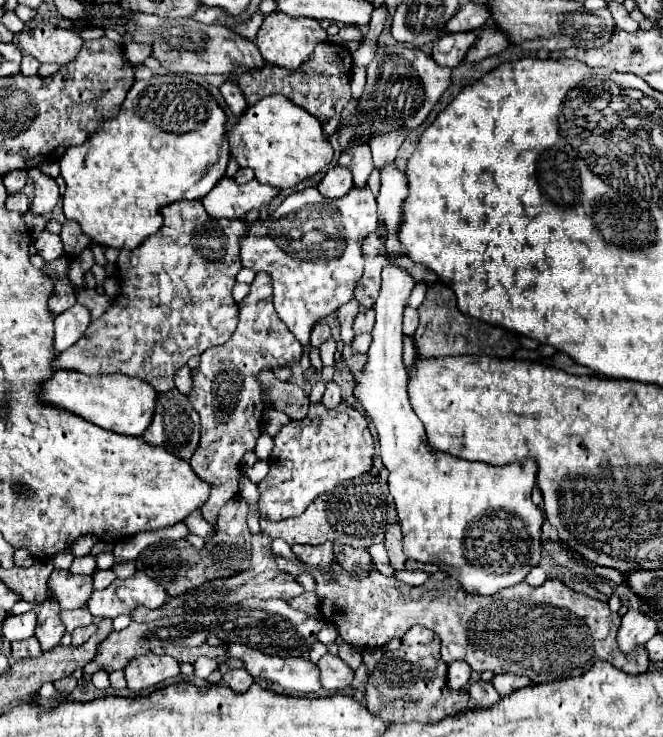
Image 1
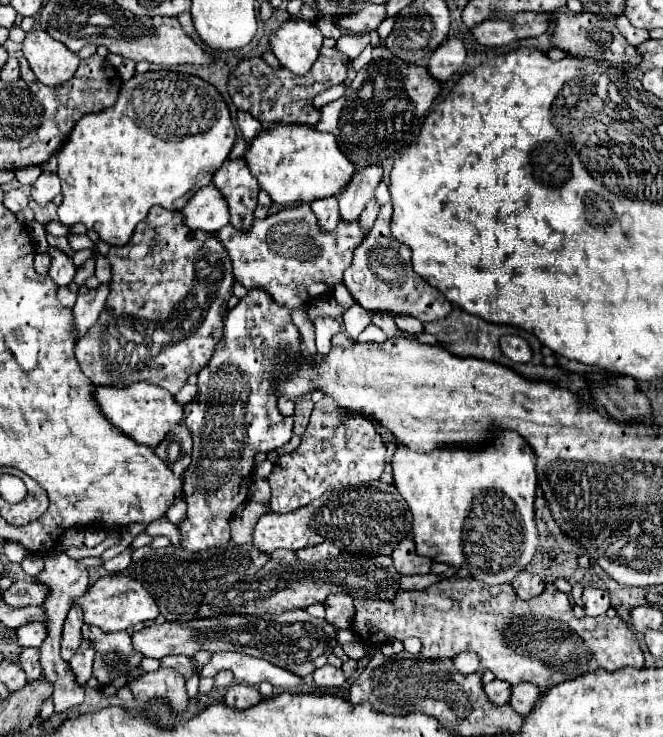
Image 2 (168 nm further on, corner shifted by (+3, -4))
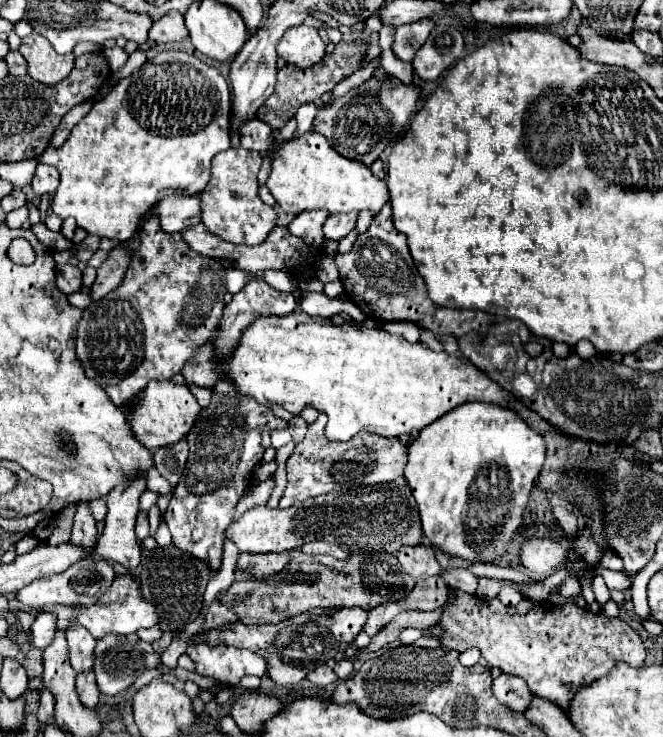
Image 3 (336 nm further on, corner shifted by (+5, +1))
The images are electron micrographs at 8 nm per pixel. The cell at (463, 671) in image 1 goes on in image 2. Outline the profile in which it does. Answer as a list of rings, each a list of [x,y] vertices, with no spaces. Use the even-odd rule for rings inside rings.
[[[459,653],[455,659],[455,667],[457,667],[457,671],[461,671],[461,673],[475,673],[475,671],[479,671],[479,661],[477,661],[477,655],[475,653]]]

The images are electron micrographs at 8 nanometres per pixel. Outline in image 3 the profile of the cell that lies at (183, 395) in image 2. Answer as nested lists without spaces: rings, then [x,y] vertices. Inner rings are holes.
[[[187,384],[187,388],[191,390],[191,394],[197,398],[197,402],[199,402],[201,406],[207,406],[207,404],[209,404],[211,392],[209,392],[207,388],[199,388],[199,386],[195,386],[195,384]]]

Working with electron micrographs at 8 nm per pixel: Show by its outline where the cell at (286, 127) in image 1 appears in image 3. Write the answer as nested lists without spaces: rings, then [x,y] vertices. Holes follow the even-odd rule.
[[[307,132],[299,138],[273,144],[267,156],[271,158],[271,170],[265,186],[277,204],[289,214],[317,208],[323,208],[331,214],[365,208],[379,212],[381,206],[389,200],[385,182],[375,178],[369,166],[337,154],[327,138],[319,132]]]

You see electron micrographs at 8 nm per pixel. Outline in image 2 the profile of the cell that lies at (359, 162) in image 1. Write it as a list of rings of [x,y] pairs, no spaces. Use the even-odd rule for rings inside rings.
[[[369,165],[357,171],[339,197],[339,215],[343,223],[353,223],[363,213],[365,205],[373,199],[375,187],[383,179],[383,169],[379,165]]]

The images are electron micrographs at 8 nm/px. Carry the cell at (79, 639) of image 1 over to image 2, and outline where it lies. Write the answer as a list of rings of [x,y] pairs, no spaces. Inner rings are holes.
[[[85,639],[85,641],[81,643],[79,651],[77,651],[77,653],[71,657],[71,661],[69,661],[69,665],[71,665],[71,669],[73,669],[75,677],[77,677],[77,683],[79,683],[81,687],[85,687],[85,685],[87,685],[87,681],[91,679],[93,655],[95,655],[93,645]]]

